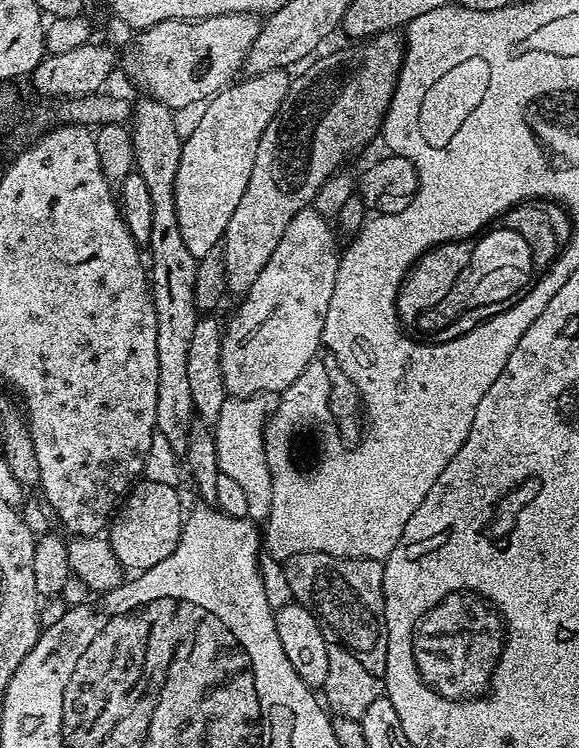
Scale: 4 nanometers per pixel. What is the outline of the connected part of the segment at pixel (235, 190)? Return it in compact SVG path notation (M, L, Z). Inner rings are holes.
M282 68L266 70L257 76L245 75L227 88L220 89L203 105L204 113L201 114L200 121L181 143L178 174L174 178L178 230L182 230L182 242L186 242L186 250L190 250L190 254L198 258L205 256L217 251L218 245L223 241L226 222L230 222L234 210L238 210L242 194L246 194L246 184L250 182L250 172L254 170L254 156L258 154L258 142L268 123L278 114L291 84L292 76Z

